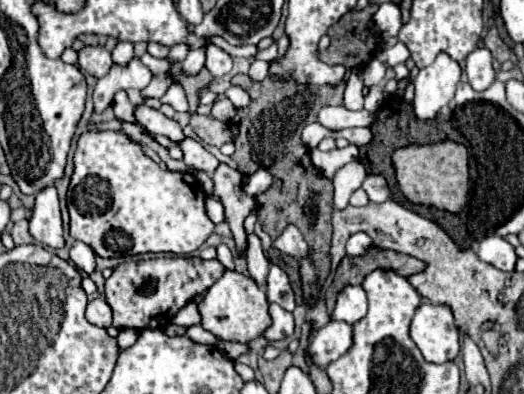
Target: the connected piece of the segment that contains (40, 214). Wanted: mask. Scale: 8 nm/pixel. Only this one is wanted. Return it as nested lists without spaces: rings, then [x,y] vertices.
[[[46,186],[36,194],[36,202],[32,208],[32,218],[30,218],[30,234],[50,246],[50,248],[62,248],[64,238],[62,238],[62,220],[60,220],[60,204],[56,196],[54,186]]]

